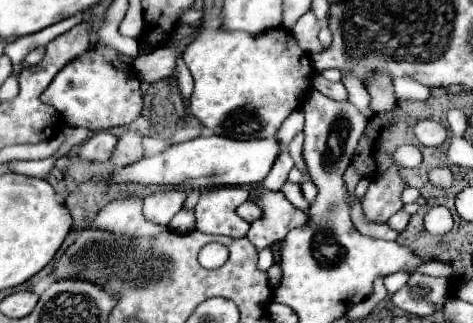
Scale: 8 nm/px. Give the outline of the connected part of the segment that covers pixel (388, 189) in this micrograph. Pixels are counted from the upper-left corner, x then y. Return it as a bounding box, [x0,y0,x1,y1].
[362,166,406,222]

